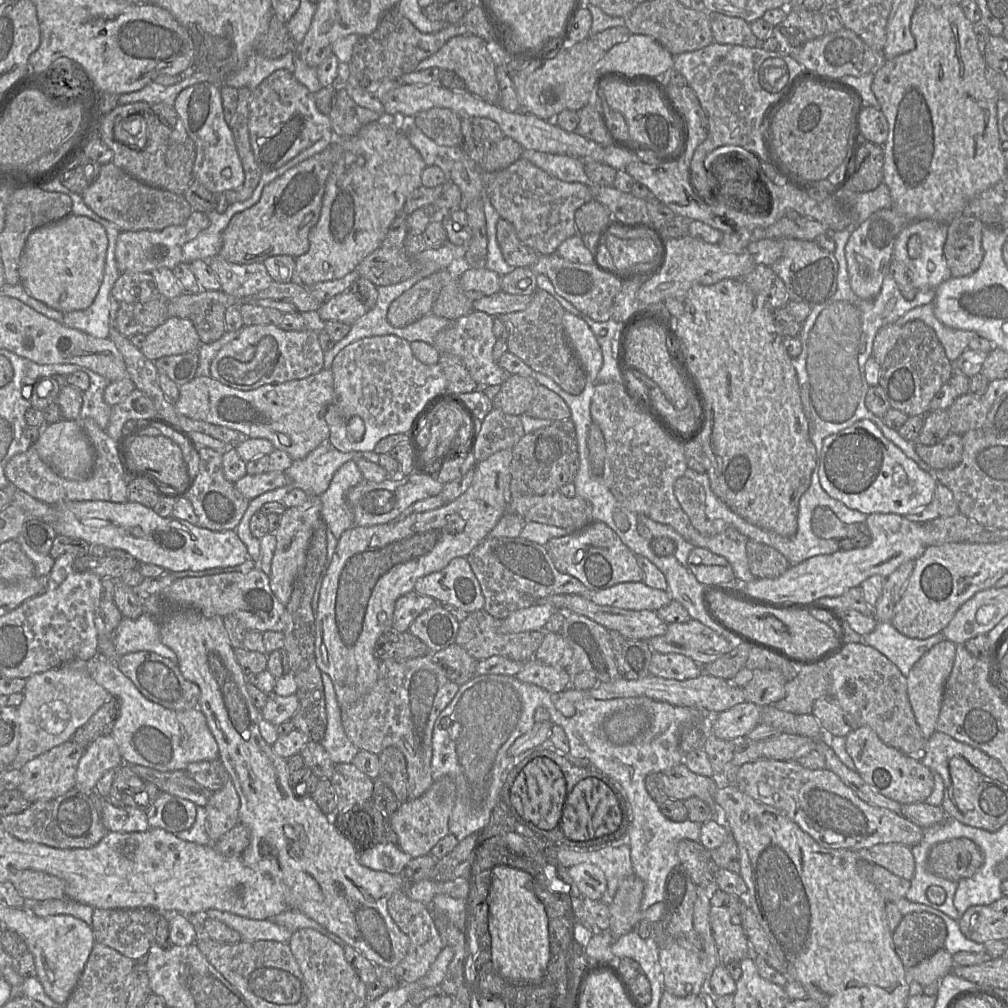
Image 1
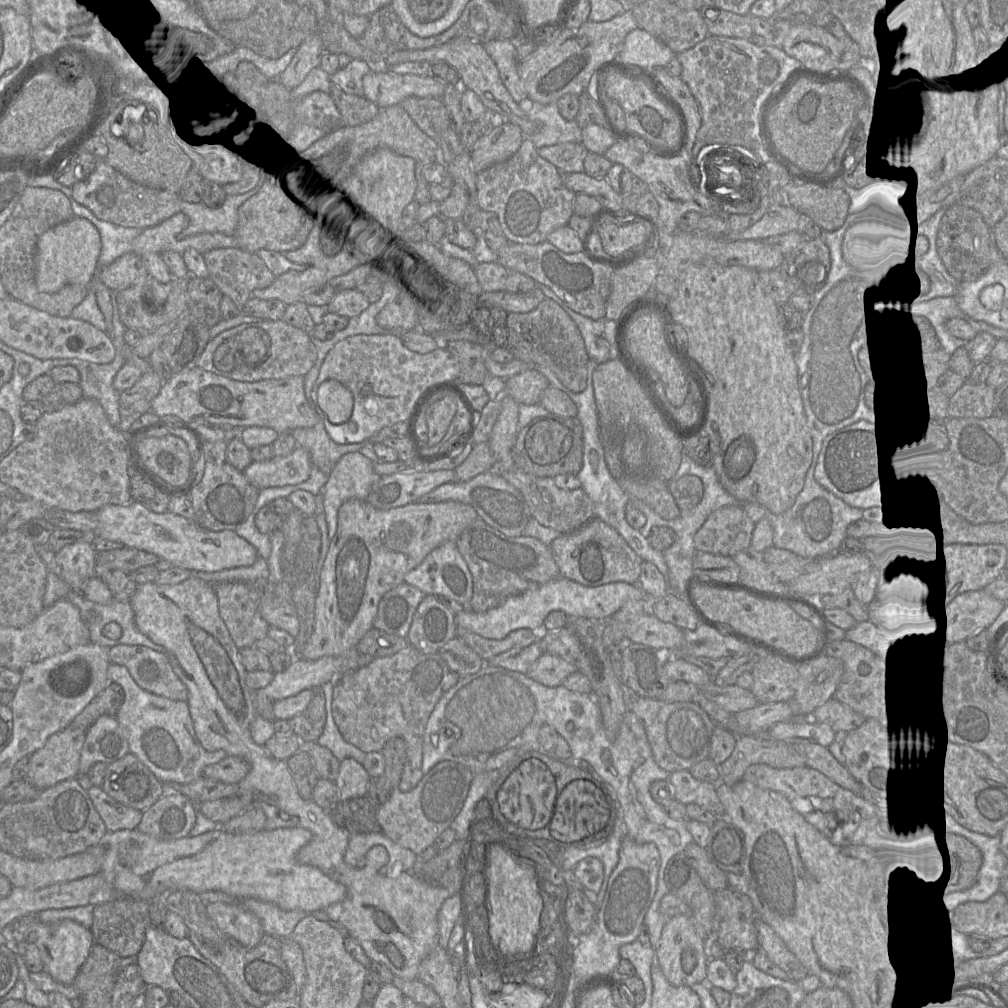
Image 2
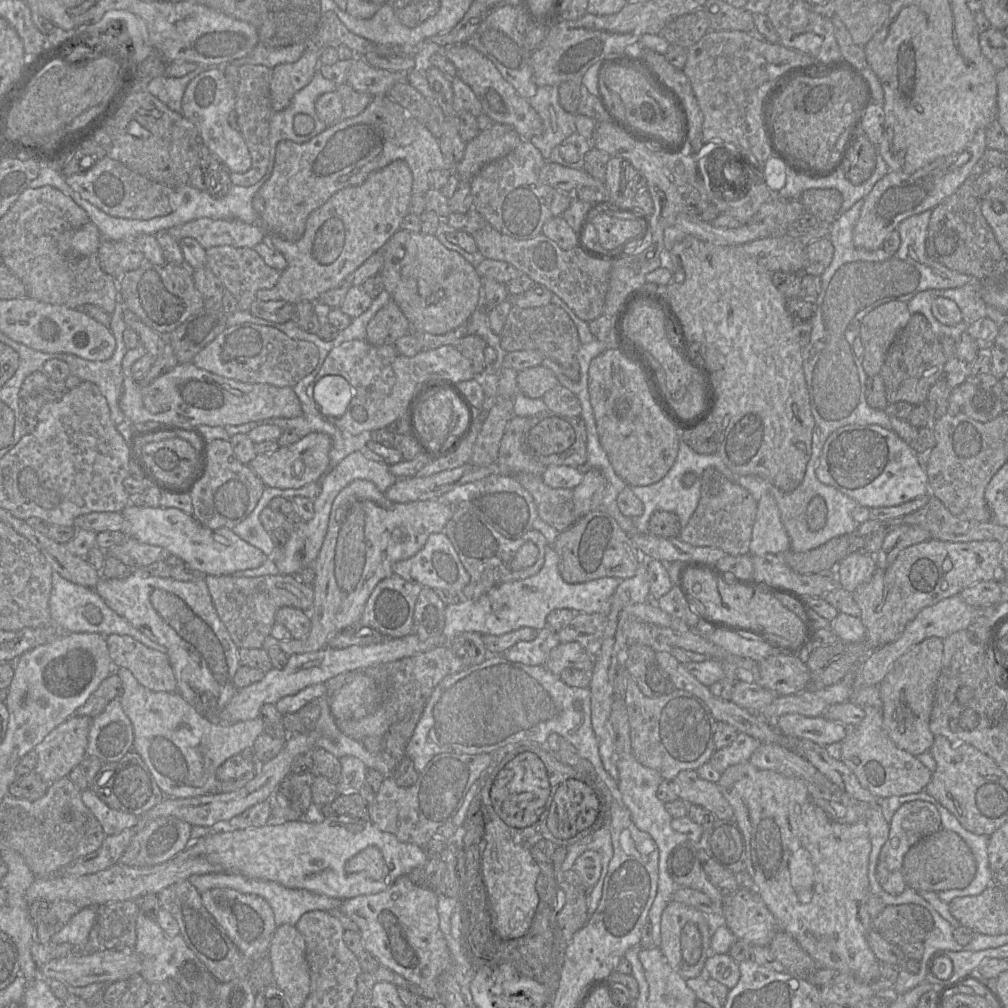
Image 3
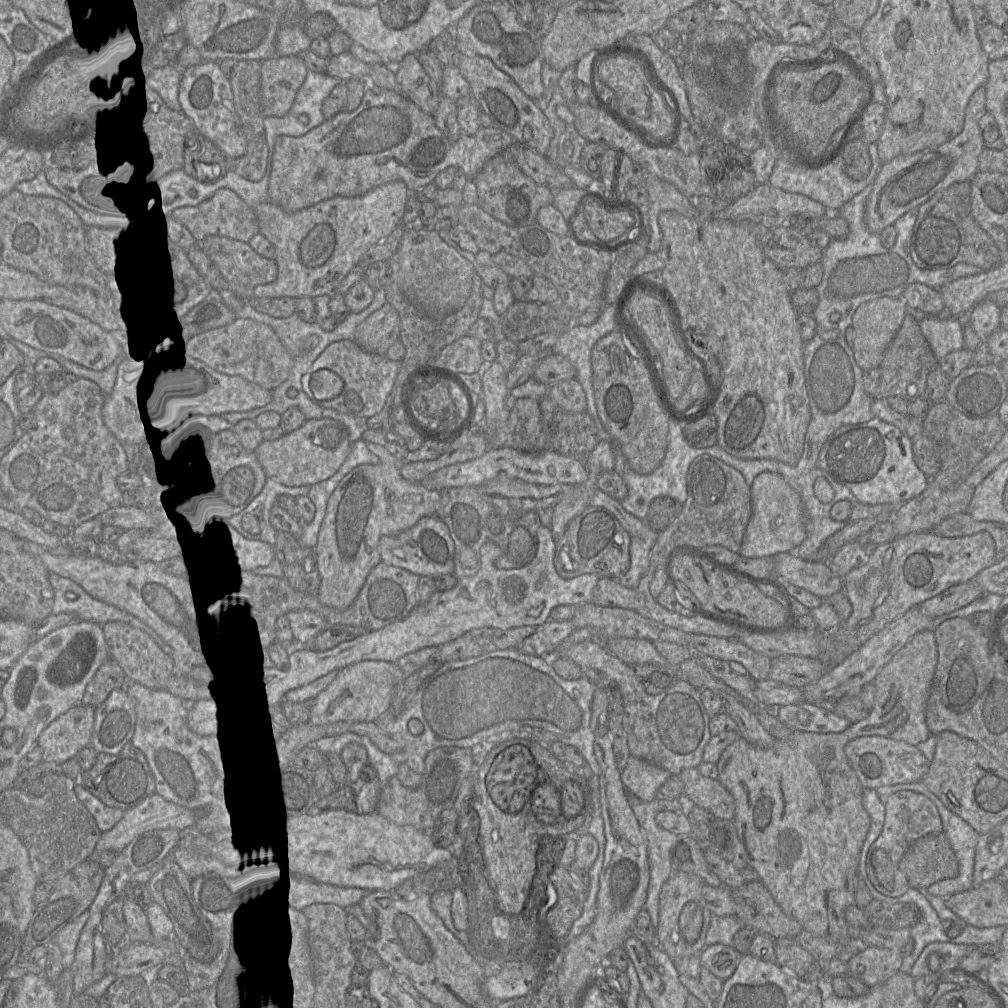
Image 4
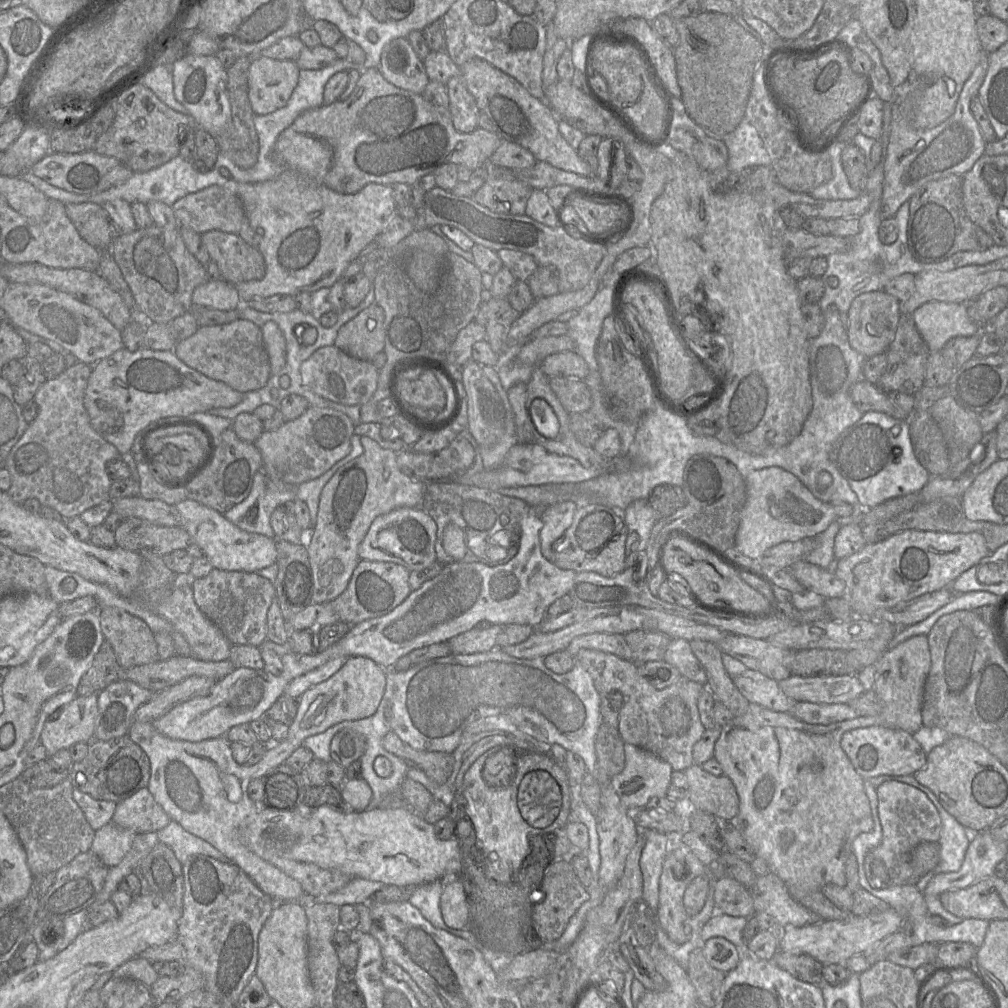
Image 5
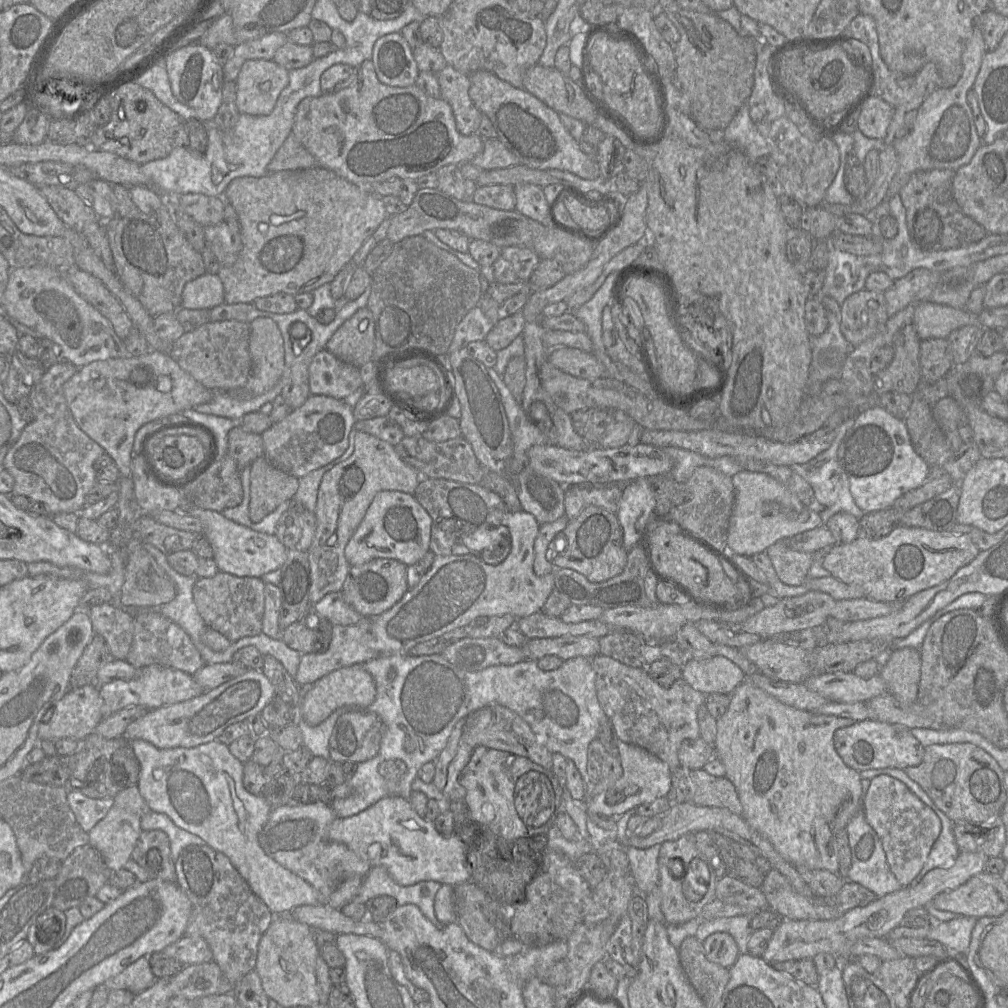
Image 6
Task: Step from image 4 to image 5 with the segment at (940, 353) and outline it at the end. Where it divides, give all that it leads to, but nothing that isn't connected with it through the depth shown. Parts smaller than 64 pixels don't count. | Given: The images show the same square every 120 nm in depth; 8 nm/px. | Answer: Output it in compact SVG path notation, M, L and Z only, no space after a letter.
M930 301L919 306L912 315L930 352L942 351L951 338L968 337L990 329L990 325L974 323L961 303Z

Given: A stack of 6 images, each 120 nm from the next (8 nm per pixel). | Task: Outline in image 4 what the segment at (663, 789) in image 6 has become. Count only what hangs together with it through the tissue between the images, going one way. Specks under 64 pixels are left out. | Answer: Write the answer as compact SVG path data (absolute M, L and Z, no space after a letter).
M630 755L621 781L628 794L648 802L658 797L659 788L670 776L667 770Z

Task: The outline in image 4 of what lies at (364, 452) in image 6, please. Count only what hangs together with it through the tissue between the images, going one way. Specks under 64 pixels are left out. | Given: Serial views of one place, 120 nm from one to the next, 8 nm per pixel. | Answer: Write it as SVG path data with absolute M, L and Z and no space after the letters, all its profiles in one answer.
M365 442L369 451L379 458L378 464L362 464L347 473L328 499L317 544L314 548L320 587L317 598L321 604L338 610L348 608L357 598L370 571L381 562L378 544L383 536L394 536L413 527L421 518L435 516L440 492L428 490L420 483L404 479L400 462L388 450L375 443Z

